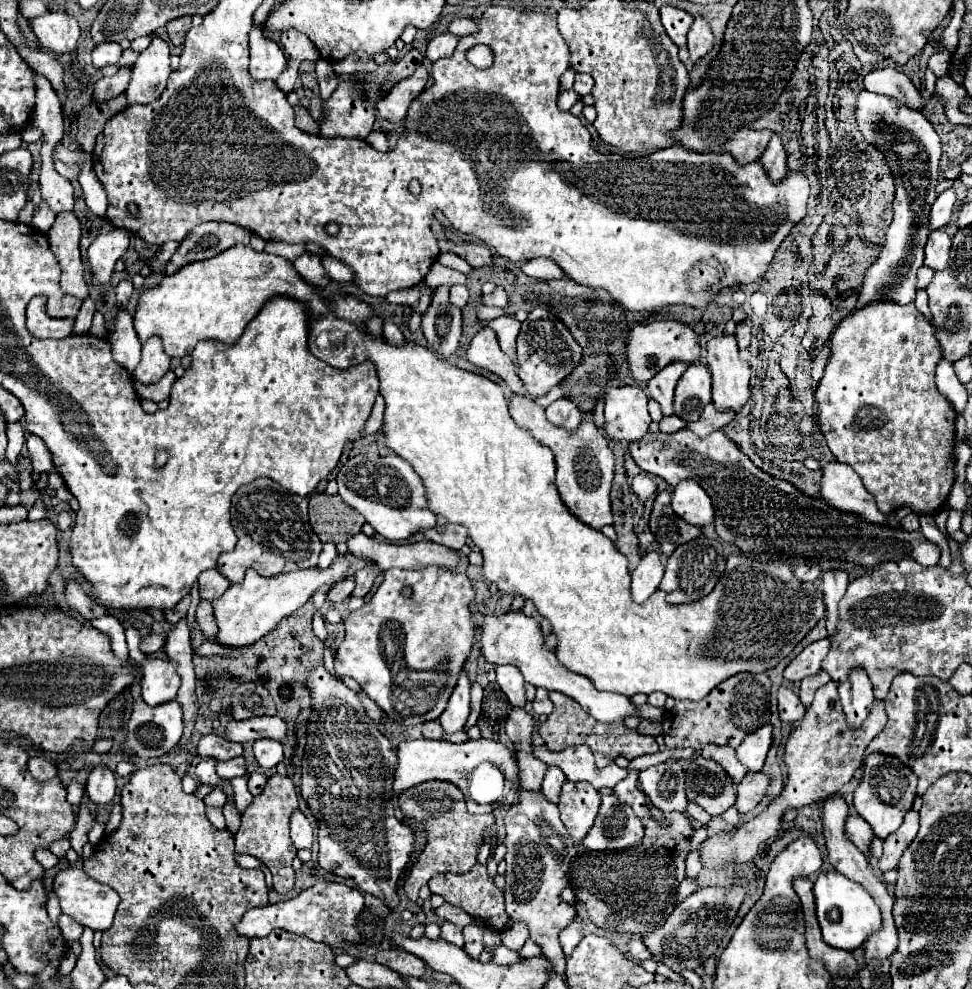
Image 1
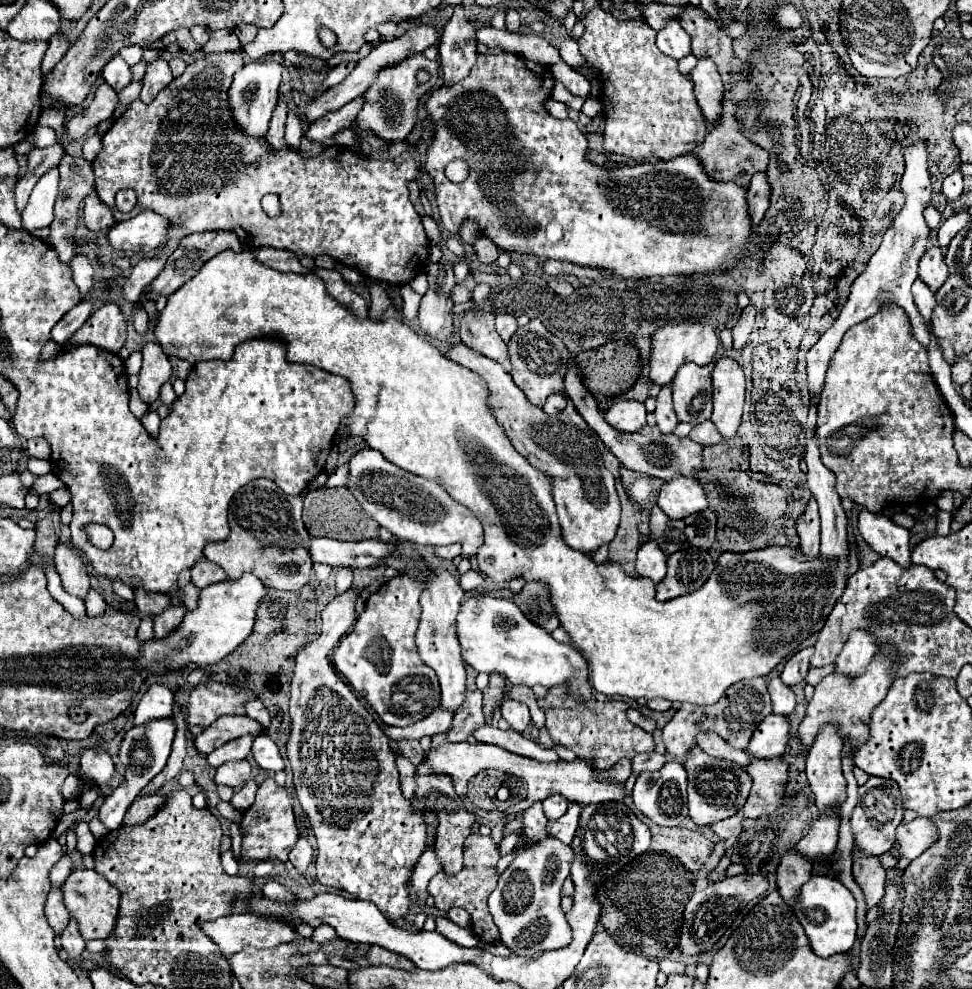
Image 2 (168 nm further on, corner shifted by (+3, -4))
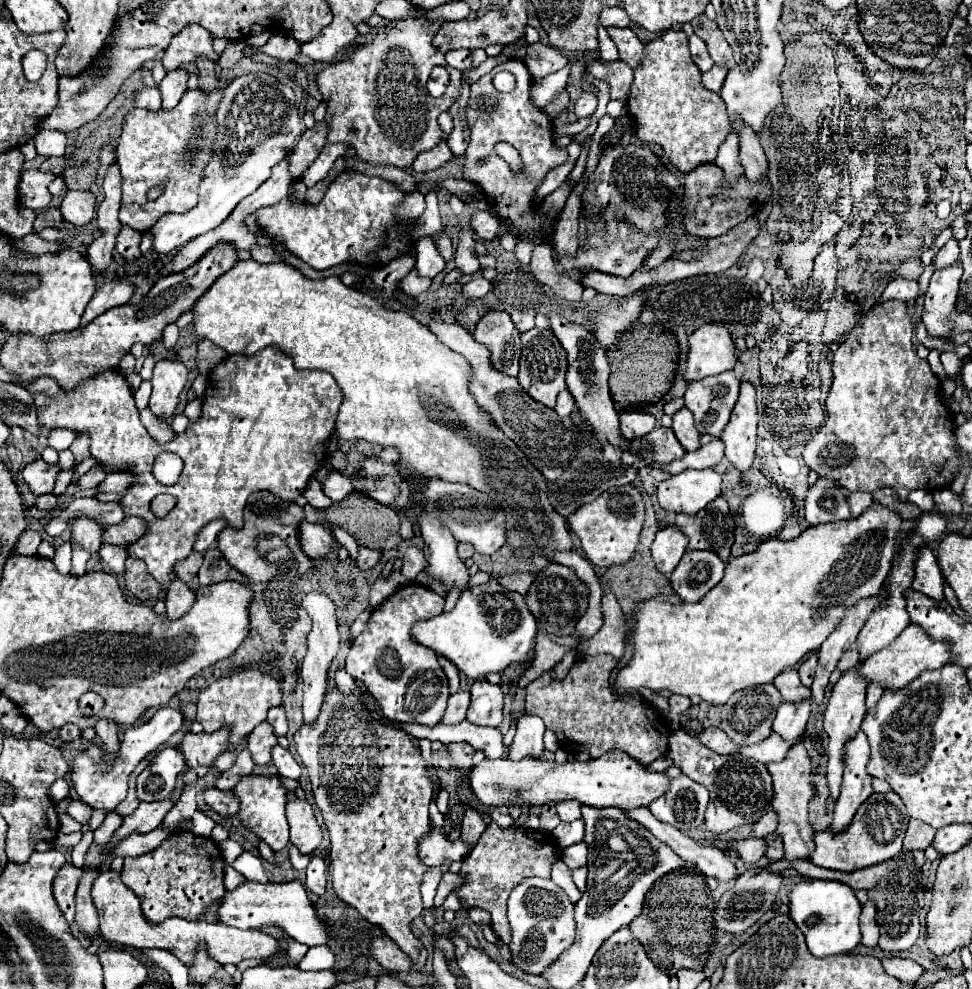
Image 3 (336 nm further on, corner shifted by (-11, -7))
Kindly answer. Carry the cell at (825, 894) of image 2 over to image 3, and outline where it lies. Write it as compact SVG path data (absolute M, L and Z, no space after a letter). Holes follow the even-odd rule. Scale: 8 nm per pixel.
M805 878L789 892L789 916L801 928L811 954L815 954L817 958L847 954L861 944L859 914L859 900L855 892L843 882Z

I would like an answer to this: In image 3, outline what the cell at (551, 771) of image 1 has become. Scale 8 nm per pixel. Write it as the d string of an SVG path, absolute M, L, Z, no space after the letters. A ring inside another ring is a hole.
M575 800L557 804L557 814L563 822L573 822L573 820L581 818L581 804L575 804Z

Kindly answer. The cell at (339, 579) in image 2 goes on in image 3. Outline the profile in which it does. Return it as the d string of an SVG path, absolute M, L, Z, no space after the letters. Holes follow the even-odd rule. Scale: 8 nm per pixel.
M359 548L359 558L357 558L357 568L359 570L363 570L363 572L367 572L367 570L371 570L375 564L377 564L377 560L379 560L379 552L377 550L371 550L371 548Z

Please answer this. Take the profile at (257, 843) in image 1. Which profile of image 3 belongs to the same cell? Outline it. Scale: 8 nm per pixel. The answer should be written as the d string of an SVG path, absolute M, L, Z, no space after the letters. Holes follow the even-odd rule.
M291 798L287 802L287 822L291 828L291 844L297 846L301 854L311 854L321 842L321 828L311 804L301 798Z

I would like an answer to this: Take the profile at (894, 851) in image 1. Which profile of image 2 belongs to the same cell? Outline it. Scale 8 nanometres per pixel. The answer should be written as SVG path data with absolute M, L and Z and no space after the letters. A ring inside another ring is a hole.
M917 817L915 821L901 823L897 827L897 845L901 849L901 857L915 859L935 841L937 841L937 829L931 819Z

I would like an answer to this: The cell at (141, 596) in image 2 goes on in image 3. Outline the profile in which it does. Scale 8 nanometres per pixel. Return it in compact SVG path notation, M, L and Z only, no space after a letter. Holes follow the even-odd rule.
M127 558L127 588L143 602L147 600L161 600L163 596L163 588L161 584L147 572L147 566L143 564L143 560L135 560L135 558Z

